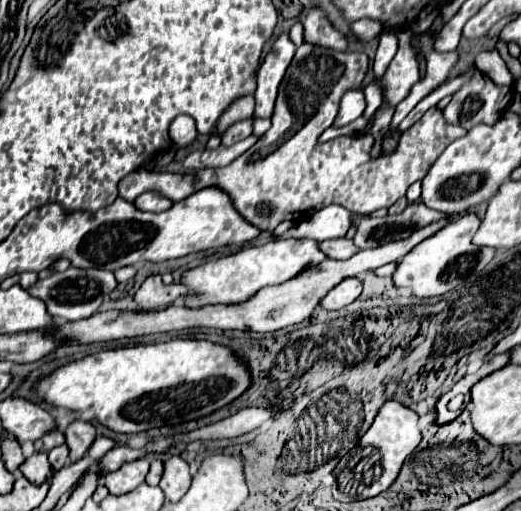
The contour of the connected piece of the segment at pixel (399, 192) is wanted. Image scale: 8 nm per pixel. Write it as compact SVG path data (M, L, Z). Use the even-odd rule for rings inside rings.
M303 43L279 85L271 129L259 137L249 151L221 169L201 169L191 173L137 169L119 182L118 196L133 202L144 192L144 186L149 186L151 191L161 193L177 203L203 187L215 185L227 191L235 201L235 209L261 231L273 231L285 219L301 221L307 213L311 215L327 205L341 205L359 215L369 215L381 207L391 207L407 193L411 183L427 175L429 167L443 153L443 149L467 131L447 123L441 109L433 107L427 111L427 119L419 119L407 131L385 135L379 157L370 155L375 144L375 137L371 133L337 137L317 145L317 137L325 131L325 127L331 127L343 93L361 87L367 61L369 59L363 52L333 51Z

